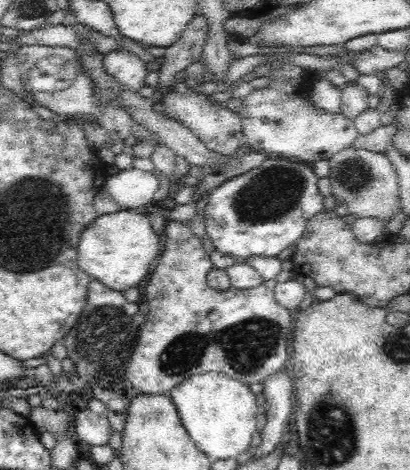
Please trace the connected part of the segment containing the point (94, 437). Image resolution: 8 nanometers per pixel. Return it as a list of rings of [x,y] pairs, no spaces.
[[[90,408],[74,412],[71,423],[72,437],[82,446],[108,445],[110,430],[109,420],[104,414],[96,414]]]

